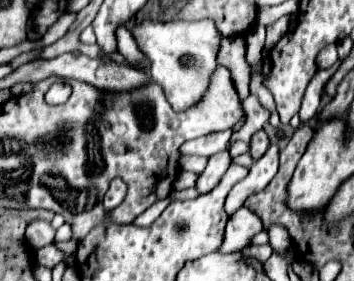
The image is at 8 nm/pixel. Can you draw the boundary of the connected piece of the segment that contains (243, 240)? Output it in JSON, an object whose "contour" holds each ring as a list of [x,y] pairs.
{"contour":[[[240,208],[236,214],[230,216],[226,226],[226,240],[217,251],[222,254],[242,252],[244,248],[250,246],[250,240],[262,230],[264,230],[262,220],[248,208]]]}

